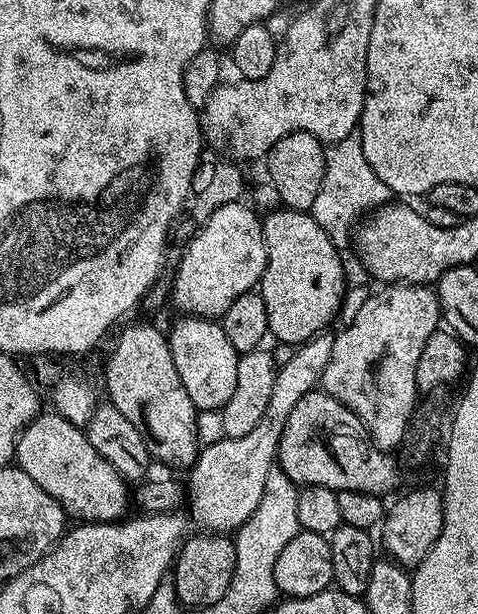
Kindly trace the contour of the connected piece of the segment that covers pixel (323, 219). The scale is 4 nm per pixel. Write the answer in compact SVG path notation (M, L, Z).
M351 136L333 143L326 151L326 171L324 184L320 184L320 193L316 196L316 204L312 204L309 213L313 214L316 224L328 232L335 246L345 247L352 238L352 231L360 220L391 201L392 195L388 184L372 172L372 164L364 157L362 139Z

